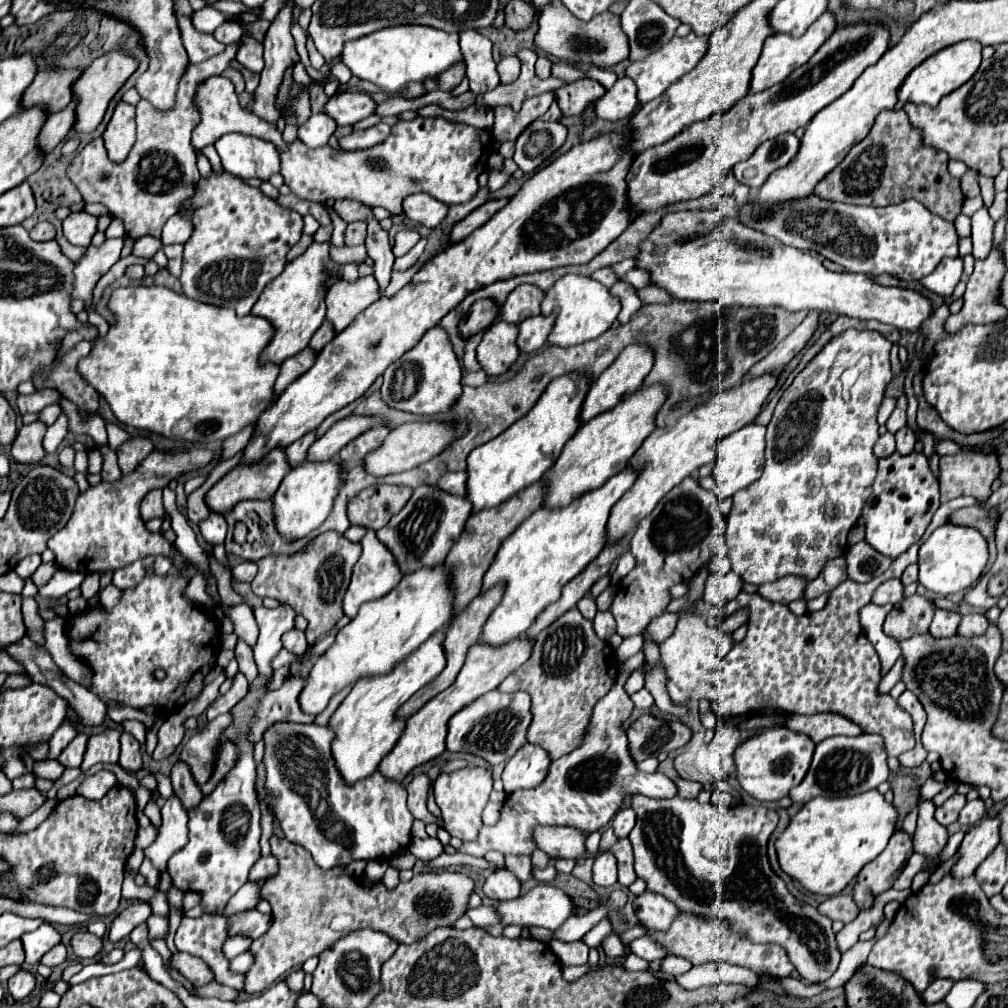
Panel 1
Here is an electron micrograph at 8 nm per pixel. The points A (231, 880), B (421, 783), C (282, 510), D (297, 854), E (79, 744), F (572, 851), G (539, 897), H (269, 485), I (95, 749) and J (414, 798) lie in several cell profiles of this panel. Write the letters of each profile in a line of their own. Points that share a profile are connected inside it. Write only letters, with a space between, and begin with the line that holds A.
A
B J
C
D
E
F
G
H
I

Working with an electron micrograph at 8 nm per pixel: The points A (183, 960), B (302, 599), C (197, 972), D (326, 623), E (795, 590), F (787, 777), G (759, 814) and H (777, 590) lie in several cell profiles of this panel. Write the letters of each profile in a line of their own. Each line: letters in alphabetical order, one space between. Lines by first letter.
A C
B D
E H
F
G

